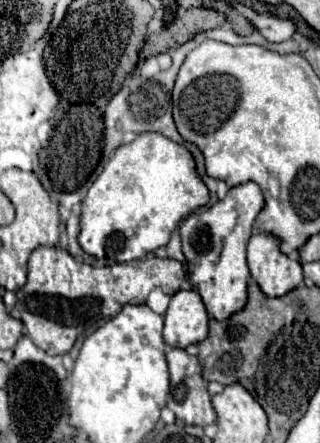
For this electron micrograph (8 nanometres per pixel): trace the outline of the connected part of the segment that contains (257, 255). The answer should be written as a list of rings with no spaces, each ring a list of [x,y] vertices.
[[[252,234],[248,242],[248,268],[260,290],[270,296],[284,296],[302,284],[302,266],[280,252],[280,242],[272,234]]]

